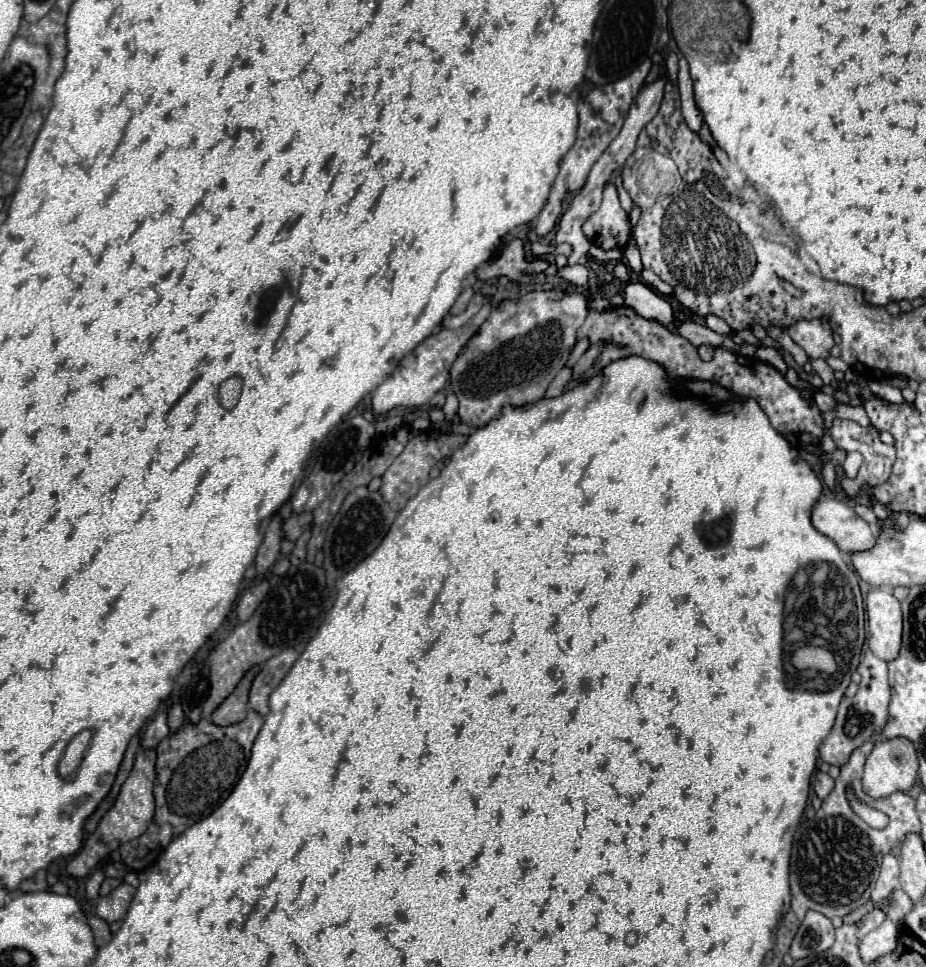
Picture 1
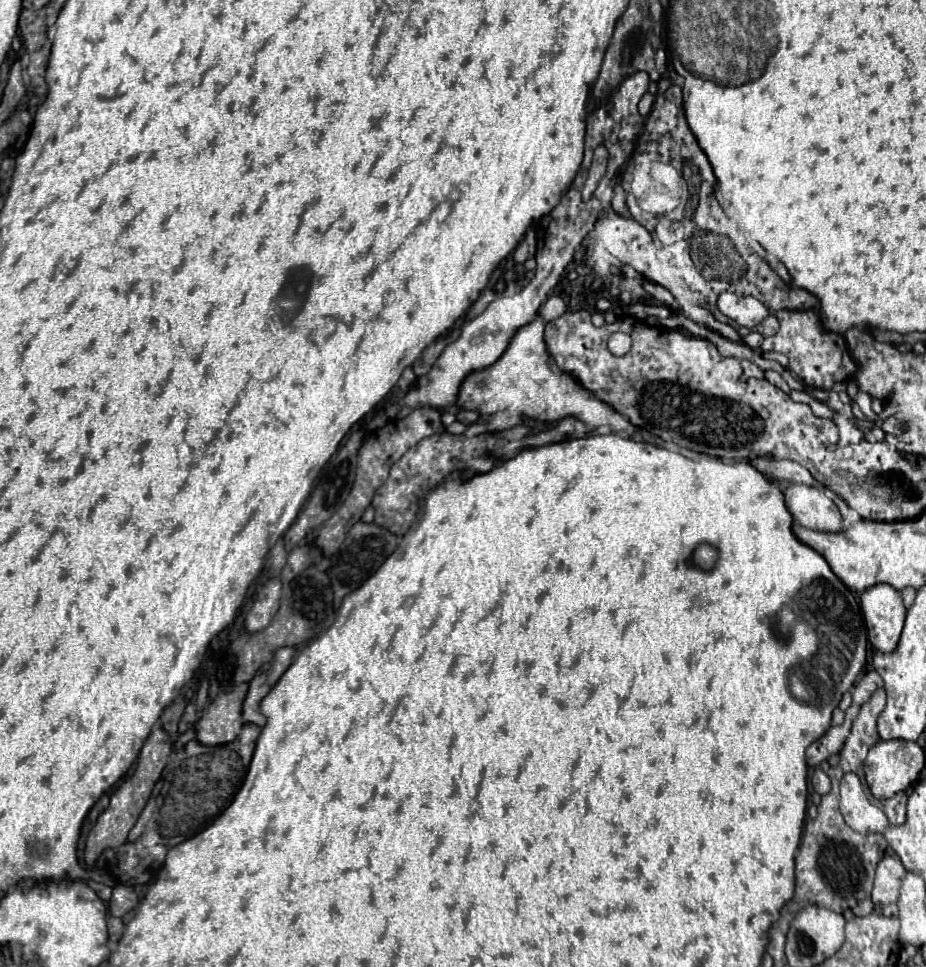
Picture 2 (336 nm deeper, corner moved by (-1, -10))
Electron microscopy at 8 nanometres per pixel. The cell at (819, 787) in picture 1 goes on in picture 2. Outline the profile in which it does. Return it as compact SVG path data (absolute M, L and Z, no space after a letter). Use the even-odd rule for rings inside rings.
M816 769L810 781L812 781L812 787L818 795L826 795L830 791L830 777L822 769Z

